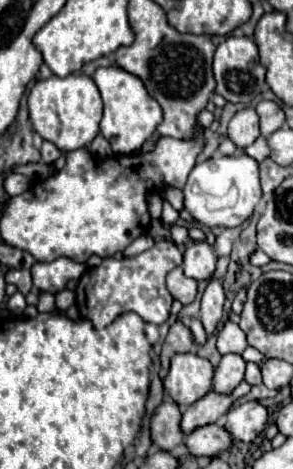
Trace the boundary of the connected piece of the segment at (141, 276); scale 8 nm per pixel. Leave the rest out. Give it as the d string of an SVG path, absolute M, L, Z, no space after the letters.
M157 241L151 249L143 251L137 257L123 257L113 259L107 257L99 267L87 269L83 277L79 279L79 285L75 289L77 293L77 309L81 317L87 317L95 329L107 327L117 315L135 311L141 319L147 323L161 325L167 321L173 297L165 287L165 277L171 269L183 263L183 253L173 241Z

